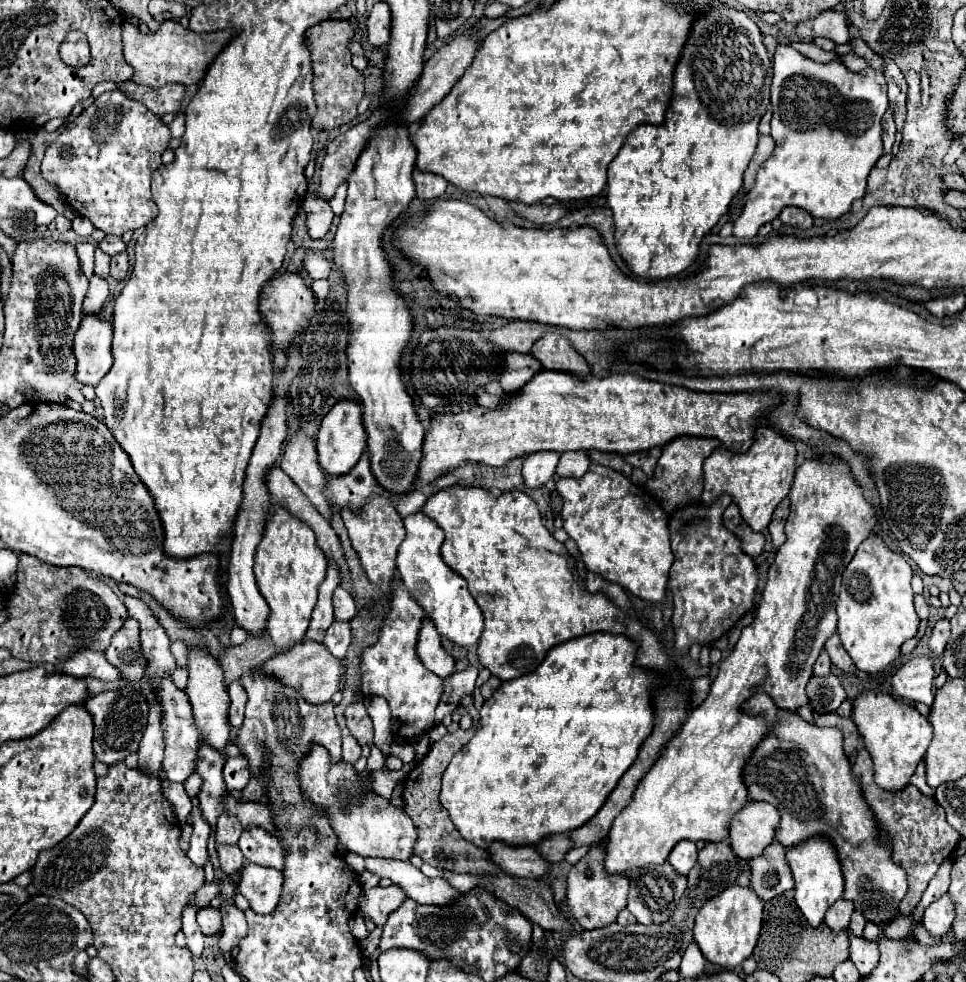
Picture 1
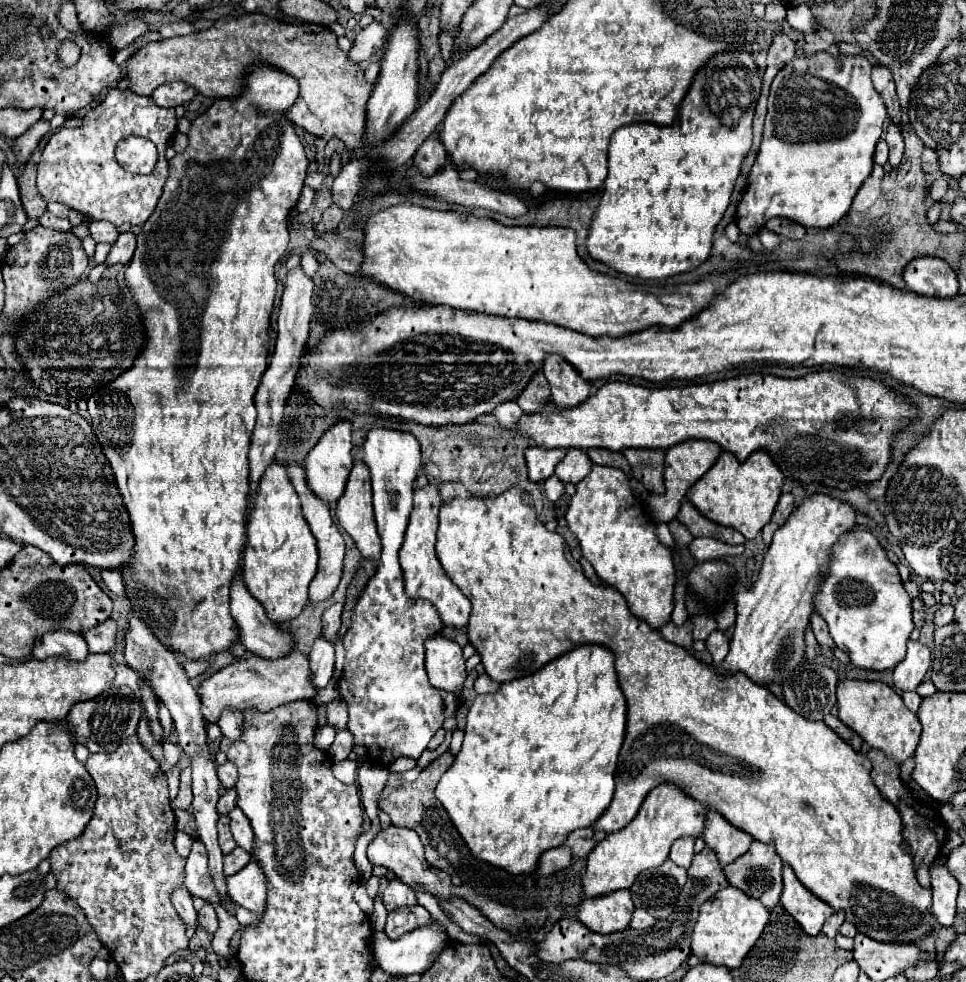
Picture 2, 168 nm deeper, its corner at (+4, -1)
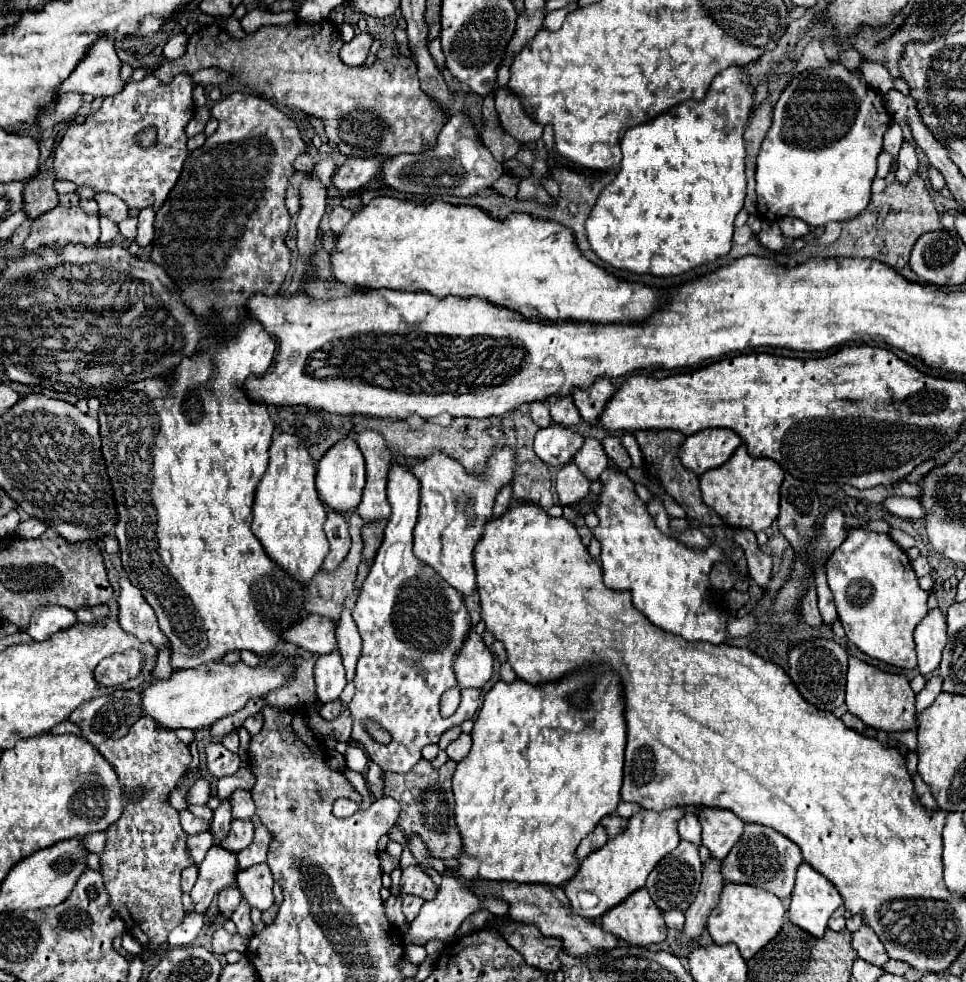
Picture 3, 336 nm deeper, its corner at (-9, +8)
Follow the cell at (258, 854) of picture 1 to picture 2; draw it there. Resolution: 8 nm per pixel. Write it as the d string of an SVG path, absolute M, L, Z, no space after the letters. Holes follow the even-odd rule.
M234 807L230 813L230 829L234 835L234 841L238 843L238 847L252 851L252 839L254 839L254 831L250 827L248 817L242 813L240 807Z

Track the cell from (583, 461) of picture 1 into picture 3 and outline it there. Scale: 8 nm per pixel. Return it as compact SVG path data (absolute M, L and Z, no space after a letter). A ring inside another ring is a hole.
M587 438L585 444L581 446L581 450L575 454L573 462L577 464L577 468L589 478L589 480L597 480L599 474L609 466L609 458L603 452L603 446L599 440L595 438Z

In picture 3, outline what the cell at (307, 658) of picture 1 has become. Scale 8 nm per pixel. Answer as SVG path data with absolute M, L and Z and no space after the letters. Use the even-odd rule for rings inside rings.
M261 658L259 666L247 666L243 660L237 664L223 664L223 662L207 662L193 670L173 670L169 680L159 680L149 684L141 692L141 706L143 714L151 716L163 728L189 728L201 730L209 728L215 720L229 716L253 698L265 698L271 690L277 690L295 674L295 664L287 662L281 666L267 666L267 658Z

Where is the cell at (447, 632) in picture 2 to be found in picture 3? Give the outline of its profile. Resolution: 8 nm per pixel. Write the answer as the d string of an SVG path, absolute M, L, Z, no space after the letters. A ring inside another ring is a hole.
M475 592L473 596L467 596L465 598L465 608L467 608L467 612L469 612L469 616L471 616L471 626L477 626L477 622L481 620L479 618L479 594Z

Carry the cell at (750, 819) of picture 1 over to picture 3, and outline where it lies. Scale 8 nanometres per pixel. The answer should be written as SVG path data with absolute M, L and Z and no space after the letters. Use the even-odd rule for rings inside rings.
M703 808L699 812L699 822L703 828L703 846L719 860L727 858L731 848L741 840L745 828L745 822L725 808Z

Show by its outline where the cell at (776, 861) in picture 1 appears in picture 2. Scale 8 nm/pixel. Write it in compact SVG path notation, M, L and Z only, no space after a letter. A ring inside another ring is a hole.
M752 841L742 857L724 867L724 875L732 887L760 899L772 909L778 905L782 893L782 865L774 845Z

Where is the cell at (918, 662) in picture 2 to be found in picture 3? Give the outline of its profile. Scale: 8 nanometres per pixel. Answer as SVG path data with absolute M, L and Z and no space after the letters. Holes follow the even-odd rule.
M939 608L931 610L925 620L915 630L915 650L917 650L917 670L927 676L939 668L941 652L947 644L947 622Z

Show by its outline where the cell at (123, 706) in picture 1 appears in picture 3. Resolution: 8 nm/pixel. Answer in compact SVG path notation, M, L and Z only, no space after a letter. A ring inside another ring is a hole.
M117 688L107 696L97 696L71 712L69 720L79 724L83 730L83 738L93 746L99 746L103 740L125 736L139 720L143 712L139 712L139 690L123 690Z

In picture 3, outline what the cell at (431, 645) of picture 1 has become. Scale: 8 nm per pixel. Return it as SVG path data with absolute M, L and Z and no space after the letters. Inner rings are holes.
M475 630L467 634L461 650L455 654L453 672L461 688L483 688L483 684L491 678L493 654Z

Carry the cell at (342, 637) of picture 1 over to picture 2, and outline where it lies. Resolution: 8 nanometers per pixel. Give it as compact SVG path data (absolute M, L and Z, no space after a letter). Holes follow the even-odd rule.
M318 637L308 653L310 681L316 689L324 689L334 671L334 645L324 637Z

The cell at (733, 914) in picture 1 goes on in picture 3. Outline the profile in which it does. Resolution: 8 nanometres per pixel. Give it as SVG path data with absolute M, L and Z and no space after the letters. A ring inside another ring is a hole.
M727 882L717 908L709 916L707 930L715 944L737 944L741 956L745 960L749 960L771 938L775 938L775 934L781 930L783 922L785 922L785 908L783 908L781 900L775 898L771 892L761 890L757 886Z

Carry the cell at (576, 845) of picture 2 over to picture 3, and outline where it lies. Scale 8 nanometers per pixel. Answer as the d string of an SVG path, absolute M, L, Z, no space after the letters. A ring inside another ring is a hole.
M613 812L613 814L605 816L605 818L601 820L601 824L603 824L603 828L605 828L607 836L609 836L609 838L615 838L617 834L621 834L621 832L625 830L625 824L627 824L627 820L623 820L621 816L617 816L617 814Z

